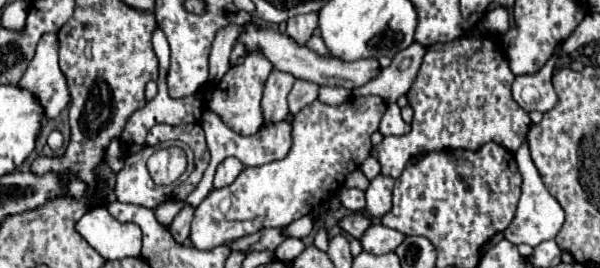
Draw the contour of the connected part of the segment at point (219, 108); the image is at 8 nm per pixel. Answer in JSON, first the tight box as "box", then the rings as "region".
{"box":[207,54,273,136],"region":[[[247,54],[245,62],[241,66],[231,66],[219,84],[215,86],[207,84],[209,86],[207,108],[213,110],[231,130],[245,136],[255,134],[265,122],[263,110],[261,110],[261,98],[263,98],[263,88],[271,70],[273,66],[263,54]]]}

